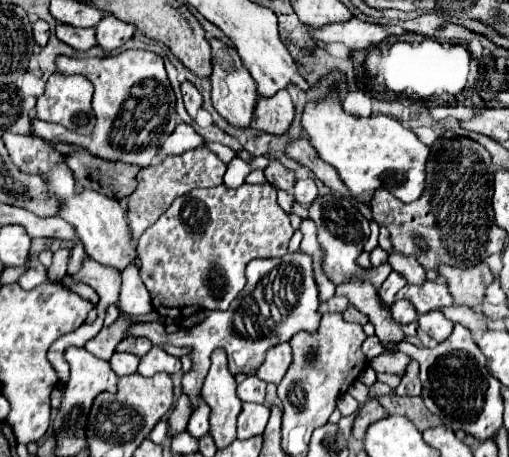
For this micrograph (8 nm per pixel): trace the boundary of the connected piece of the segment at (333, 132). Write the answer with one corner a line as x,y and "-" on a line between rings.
332,92
332,96
318,104
306,104
302,126
310,136
310,144
316,148
318,156
338,170
352,196
376,192
378,188
386,188
402,202
414,202
422,196
430,148
396,118
382,114
370,118
350,116
342,110
336,92

